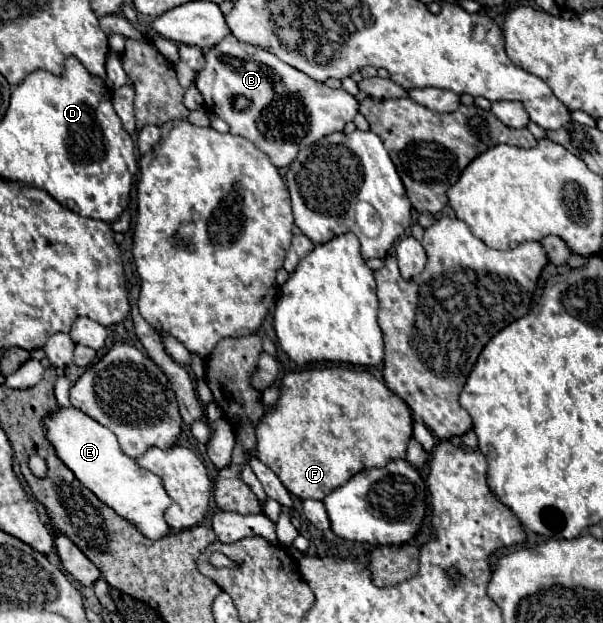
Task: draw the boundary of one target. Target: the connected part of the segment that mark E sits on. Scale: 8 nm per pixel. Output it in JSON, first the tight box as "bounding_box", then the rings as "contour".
{"bounding_box":[43,409,171,539],"contour":[[[55,409],[51,415],[43,419],[43,427],[47,439],[55,447],[59,459],[75,473],[75,477],[91,489],[105,505],[109,505],[119,517],[133,523],[147,539],[161,539],[169,533],[169,525],[165,523],[165,509],[171,505],[171,499],[163,487],[163,481],[151,471],[139,467],[135,459],[127,457],[113,431],[85,415],[83,411]]]}

